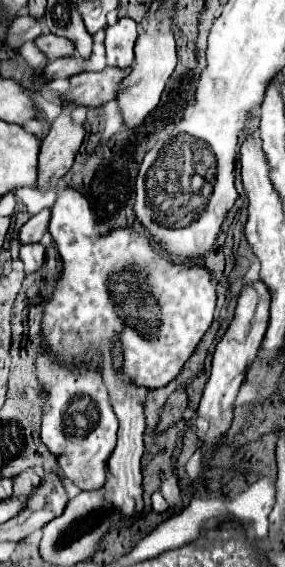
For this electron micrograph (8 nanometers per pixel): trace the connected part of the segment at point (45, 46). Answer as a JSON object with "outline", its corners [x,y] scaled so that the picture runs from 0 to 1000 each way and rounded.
{"outline":[[[147,60],[126,71],[126,81],[161,95],[161,99],[239,99],[260,95],[253,71],[196,63],[196,60]]]}

